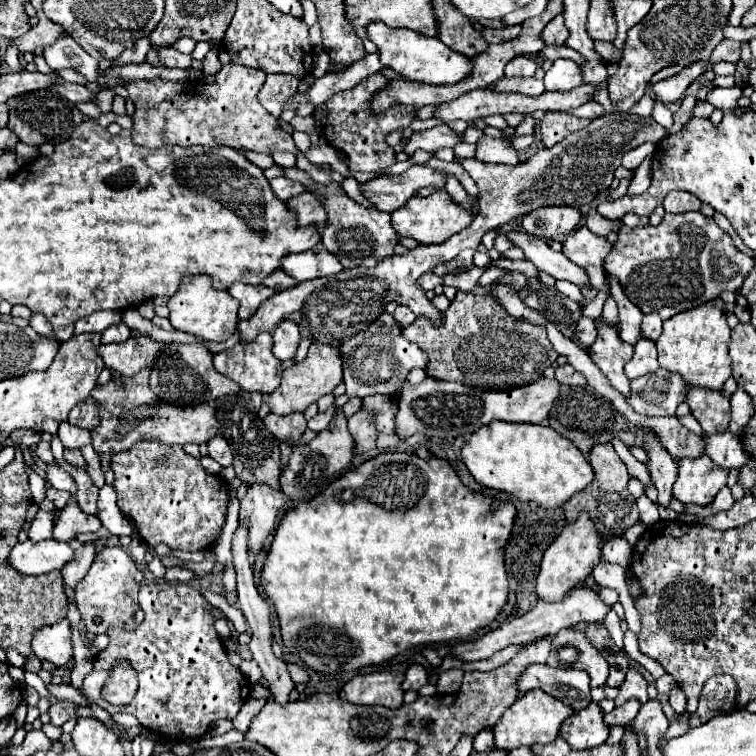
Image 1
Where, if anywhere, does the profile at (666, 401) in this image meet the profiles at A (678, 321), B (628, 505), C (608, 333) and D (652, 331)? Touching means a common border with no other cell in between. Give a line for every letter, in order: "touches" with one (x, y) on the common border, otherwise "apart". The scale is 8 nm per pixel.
A: touches (677, 374)
B: apart
C: touches (630, 389)
D: apart

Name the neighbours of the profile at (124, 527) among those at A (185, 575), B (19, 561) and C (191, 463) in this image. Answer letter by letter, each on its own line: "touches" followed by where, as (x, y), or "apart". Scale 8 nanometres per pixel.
A: apart
B: apart
C: touches (122, 512)

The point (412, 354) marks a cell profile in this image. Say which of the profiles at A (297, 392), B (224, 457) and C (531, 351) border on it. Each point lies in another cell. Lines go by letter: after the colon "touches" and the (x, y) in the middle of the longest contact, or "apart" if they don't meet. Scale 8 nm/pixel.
A: touches (342, 363)
B: apart
C: touches (418, 347)

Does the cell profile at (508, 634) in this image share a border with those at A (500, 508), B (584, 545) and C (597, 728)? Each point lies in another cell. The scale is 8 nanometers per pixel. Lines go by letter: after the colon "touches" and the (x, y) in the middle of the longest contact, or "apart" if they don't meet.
A: touches (461, 641)
B: touches (563, 599)
C: apart

